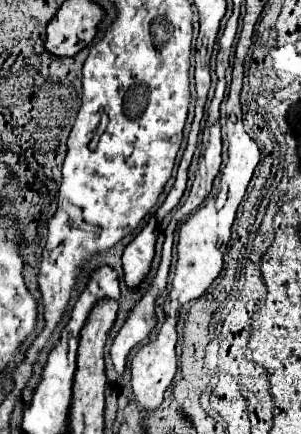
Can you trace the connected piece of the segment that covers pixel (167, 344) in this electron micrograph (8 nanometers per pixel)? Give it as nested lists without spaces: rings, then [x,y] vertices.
[[[169,319],[161,327],[159,335],[153,341],[145,343],[129,363],[131,375],[133,375],[133,381],[131,381],[133,393],[135,393],[137,401],[143,405],[143,409],[149,411],[149,413],[153,413],[161,407],[163,393],[167,391],[167,387],[171,385],[171,381],[175,377],[175,371],[177,371],[177,351],[175,351],[175,347],[177,347],[177,321]]]

